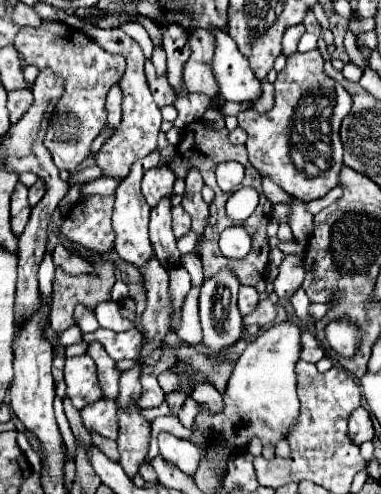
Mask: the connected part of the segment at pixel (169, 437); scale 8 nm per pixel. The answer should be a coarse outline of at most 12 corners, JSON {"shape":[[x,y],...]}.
{"shape":[[161,432],[161,456],[193,476],[201,450],[189,440]]}

